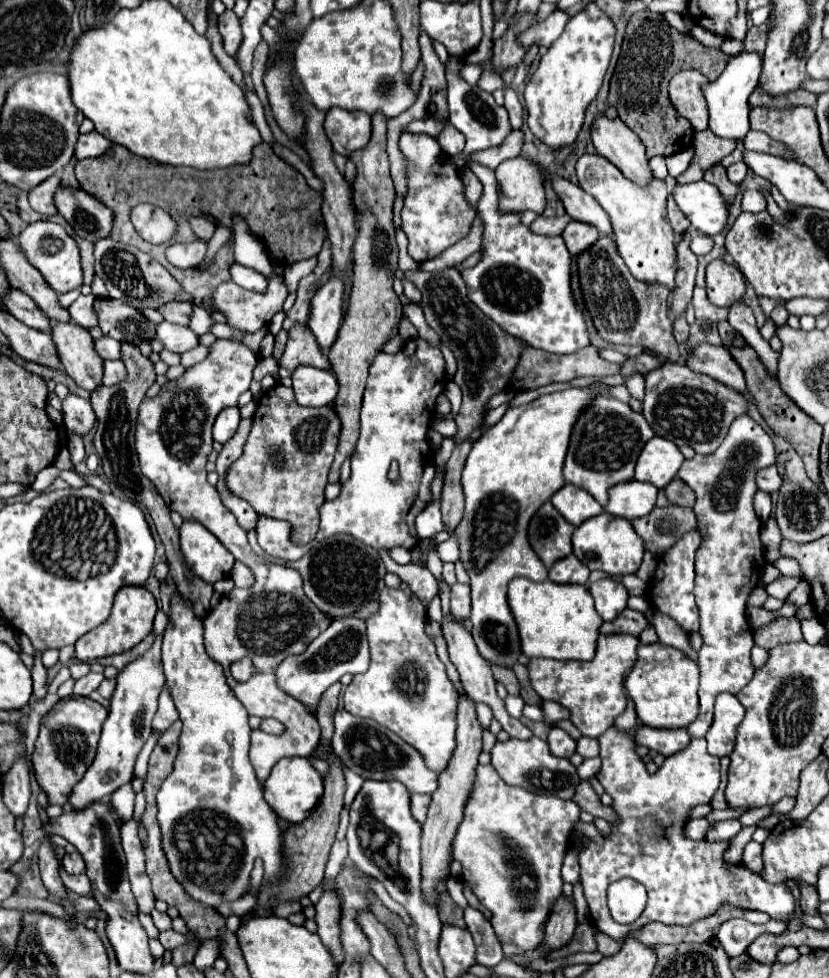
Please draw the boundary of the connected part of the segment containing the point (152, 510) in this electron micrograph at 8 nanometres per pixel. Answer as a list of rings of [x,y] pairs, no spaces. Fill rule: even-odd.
[[[124,341],[124,343],[120,343],[120,351],[122,351],[122,363],[126,365],[126,371],[128,371],[126,379],[120,381],[120,385],[112,385],[112,387],[100,385],[100,389],[92,391],[92,397],[90,397],[92,407],[96,411],[96,417],[98,417],[98,425],[96,425],[96,433],[94,433],[94,447],[100,455],[100,463],[102,463],[106,479],[110,483],[114,483],[116,487],[120,487],[126,493],[128,499],[134,499],[136,503],[142,503],[148,509],[148,513],[150,513],[150,517],[156,525],[156,531],[160,535],[160,541],[166,547],[170,575],[176,581],[176,589],[186,599],[190,599],[194,603],[196,615],[200,619],[204,619],[206,613],[210,611],[212,585],[208,585],[208,583],[204,583],[204,579],[196,577],[190,571],[188,563],[184,561],[184,555],[180,551],[180,541],[178,541],[178,529],[170,521],[170,509],[164,503],[164,499],[160,497],[160,493],[156,493],[156,487],[152,485],[152,481],[148,481],[148,477],[144,477],[140,473],[138,457],[136,457],[136,451],[134,451],[134,427],[136,427],[138,407],[140,407],[140,401],[144,399],[148,387],[156,381],[156,373],[154,373],[152,361],[146,359],[136,345],[128,345]]]

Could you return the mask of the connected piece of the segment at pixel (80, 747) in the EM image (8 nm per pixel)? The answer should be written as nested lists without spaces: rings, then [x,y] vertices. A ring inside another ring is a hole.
[[[66,697],[60,699],[54,709],[42,719],[40,735],[36,741],[36,749],[32,755],[34,773],[38,785],[46,791],[48,803],[52,805],[66,805],[72,787],[84,777],[86,769],[94,761],[96,745],[100,739],[102,725],[108,717],[108,709],[88,697]]]

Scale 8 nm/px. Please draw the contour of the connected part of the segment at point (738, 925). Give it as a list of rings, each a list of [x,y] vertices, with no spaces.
[[[730,919],[726,921],[718,931],[718,941],[722,943],[726,955],[732,959],[736,955],[742,955],[746,947],[764,931],[770,933],[782,933],[786,929],[786,923],[782,921],[768,921],[766,925],[752,925],[746,919]]]

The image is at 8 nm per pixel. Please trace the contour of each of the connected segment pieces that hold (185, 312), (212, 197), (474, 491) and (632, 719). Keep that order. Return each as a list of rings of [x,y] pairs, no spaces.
[[[170,301],[168,305],[162,305],[160,309],[162,317],[170,323],[176,325],[188,325],[190,323],[190,315],[192,315],[192,303],[178,303],[178,301]]]
[[[268,143],[258,145],[258,149],[254,151],[252,161],[248,165],[240,165],[240,167],[234,165],[232,169],[214,169],[214,171],[198,171],[192,167],[172,167],[172,165],[148,161],[144,157],[136,157],[120,145],[110,145],[110,149],[104,155],[78,161],[76,163],[76,179],[84,191],[88,191],[90,195],[94,195],[98,201],[102,201],[106,207],[110,207],[114,211],[114,225],[110,231],[112,239],[118,233],[120,241],[132,243],[134,247],[148,253],[162,265],[168,263],[166,255],[164,255],[166,245],[152,245],[152,243],[142,241],[130,223],[130,211],[138,203],[160,205],[162,209],[166,209],[172,215],[174,221],[188,221],[190,215],[204,215],[214,225],[232,225],[232,215],[242,215],[248,221],[252,233],[262,243],[266,243],[266,249],[270,249],[270,255],[278,261],[282,259],[284,265],[288,265],[292,261],[292,257],[298,257],[298,261],[302,261],[302,259],[318,255],[322,249],[324,237],[326,237],[324,221],[322,221],[322,193],[308,187],[304,177],[292,165],[284,163],[272,151],[272,147]]]
[[[578,387],[542,395],[528,405],[510,407],[494,427],[490,427],[486,433],[482,433],[478,441],[474,441],[472,451],[466,459],[466,467],[462,473],[466,511],[462,523],[456,527],[456,537],[460,543],[460,559],[470,575],[472,585],[472,637],[480,655],[488,663],[512,669],[518,663],[518,657],[522,655],[518,627],[506,601],[506,587],[516,577],[526,577],[532,581],[548,579],[548,569],[544,569],[544,565],[538,561],[536,553],[528,543],[528,523],[536,509],[540,509],[544,501],[548,501],[558,489],[564,487],[562,467],[572,429],[576,425],[576,417],[580,417],[580,413],[588,405],[592,405],[592,401],[598,395],[602,393],[596,393],[590,387]]]
[[[628,697],[627,707],[621,715],[616,717],[614,725],[621,731],[629,731],[637,725],[638,718],[633,701]]]

